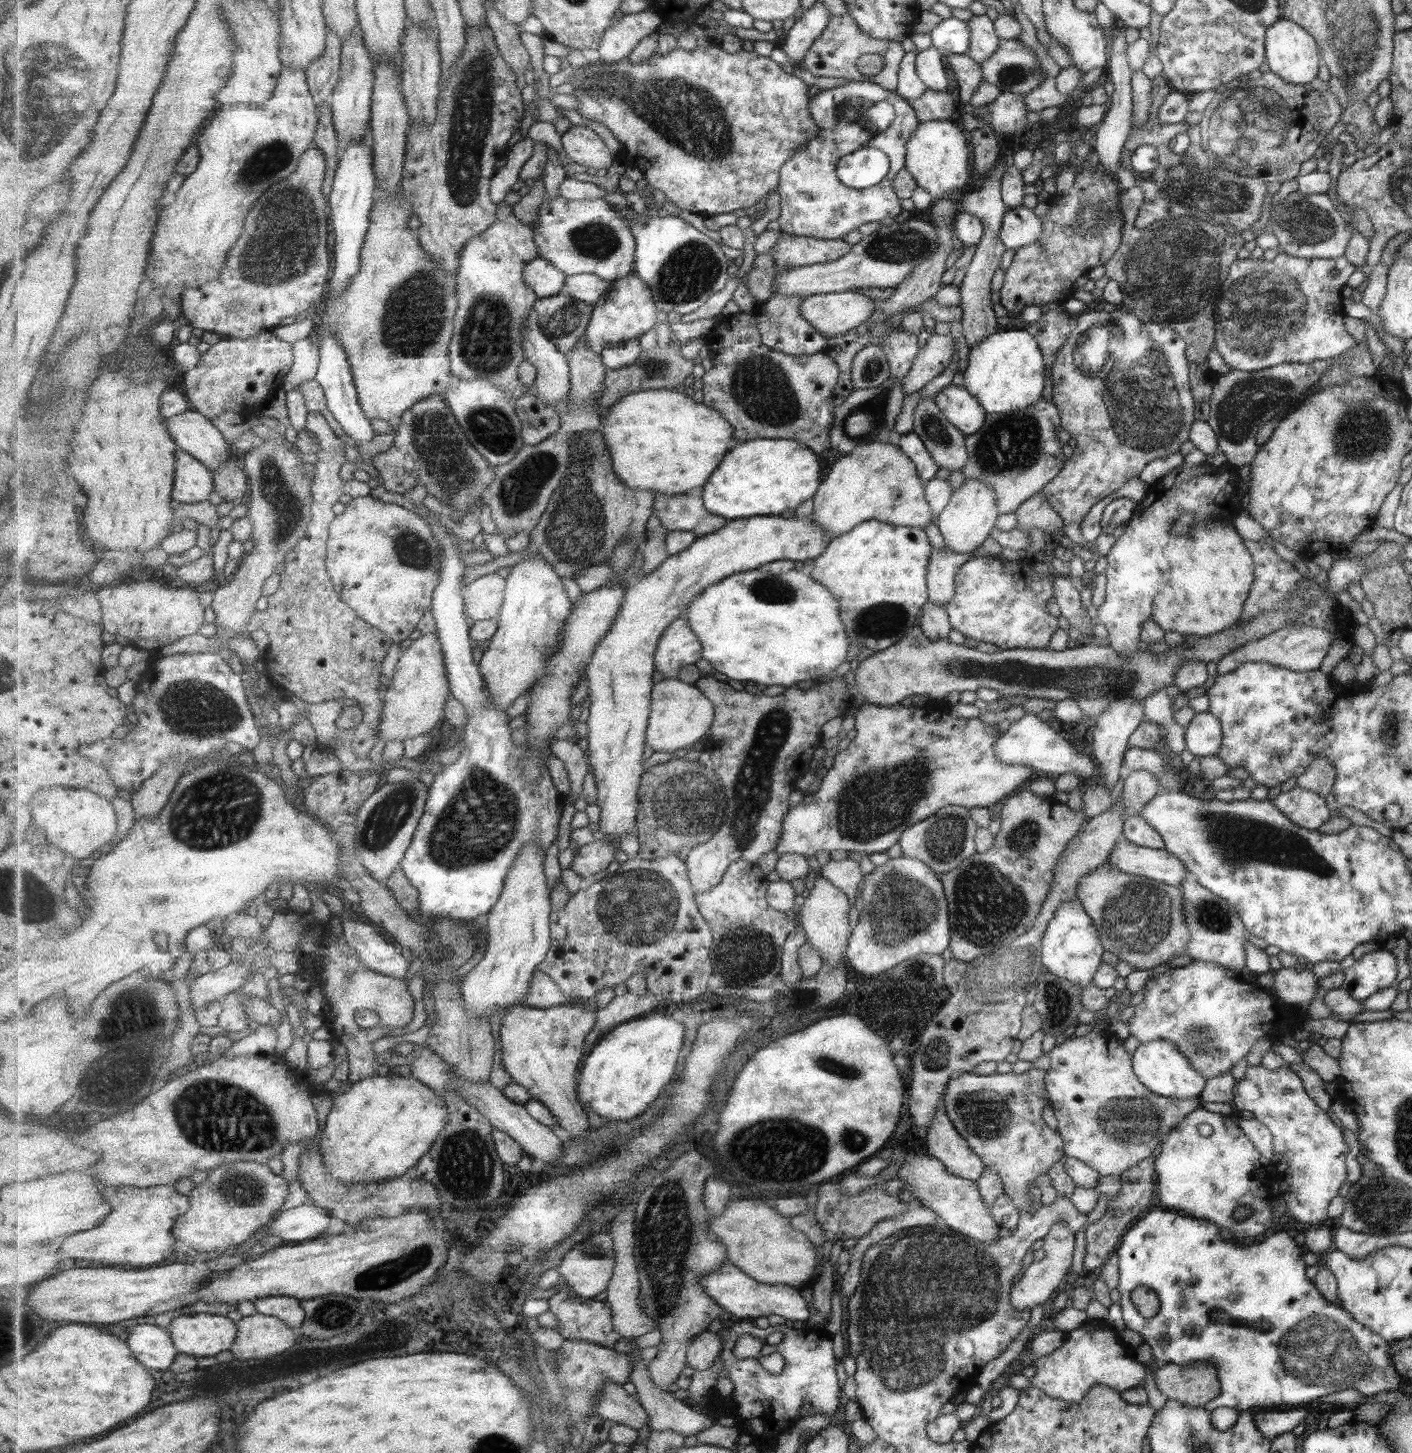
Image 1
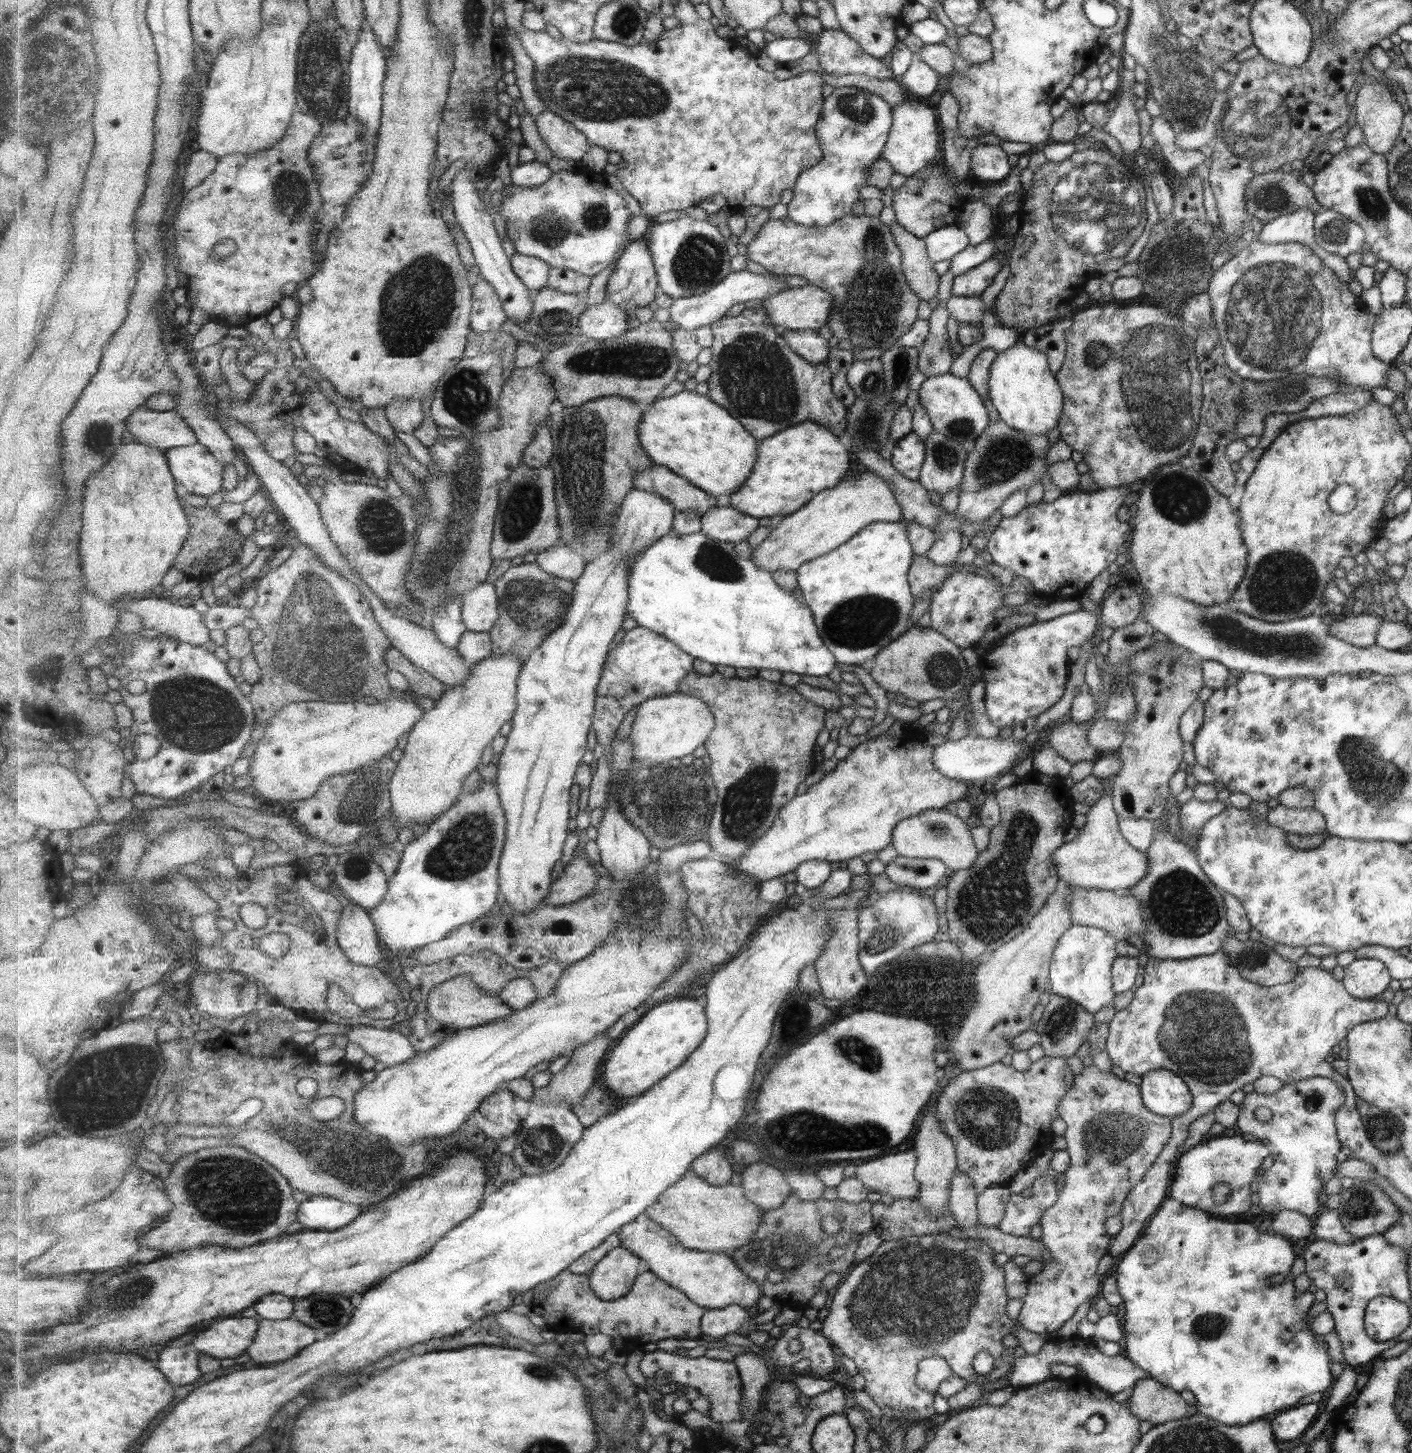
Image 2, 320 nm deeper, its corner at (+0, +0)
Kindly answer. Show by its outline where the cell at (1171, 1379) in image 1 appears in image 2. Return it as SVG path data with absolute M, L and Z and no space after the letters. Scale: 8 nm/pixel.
M1151 1377L1136 1381L1129 1391L1129 1410L1139 1421L1147 1420L1152 1425L1160 1425L1196 1412L1196 1405L1185 1404L1179 1393L1169 1390Z

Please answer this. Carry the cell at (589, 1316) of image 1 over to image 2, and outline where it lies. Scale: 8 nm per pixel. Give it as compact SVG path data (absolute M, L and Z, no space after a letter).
M567 1269L553 1280L540 1283L532 1290L531 1310L545 1319L545 1325L557 1326L561 1332L583 1330L587 1336L605 1333L613 1338L638 1338L642 1344L657 1344L658 1340L668 1338L697 1340L701 1336L706 1308L649 1269L644 1269L633 1290L619 1300L599 1298L592 1289L591 1277L590 1273L578 1275Z

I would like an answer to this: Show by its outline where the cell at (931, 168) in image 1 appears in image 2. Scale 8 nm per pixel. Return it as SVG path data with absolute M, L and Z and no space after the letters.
M917 100L903 101L898 105L891 104L892 124L888 132L888 140L884 142L881 150L881 159L885 160L891 169L904 177L913 176L935 162L937 154L937 128L935 128L935 116L929 108L923 104L917 104Z

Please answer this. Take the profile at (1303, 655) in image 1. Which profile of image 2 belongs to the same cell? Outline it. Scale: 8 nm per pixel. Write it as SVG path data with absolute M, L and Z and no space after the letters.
M1361 613L1344 617L1331 617L1329 634L1335 634L1342 642L1351 646L1367 649L1374 646L1377 629L1382 625L1383 618L1379 615Z

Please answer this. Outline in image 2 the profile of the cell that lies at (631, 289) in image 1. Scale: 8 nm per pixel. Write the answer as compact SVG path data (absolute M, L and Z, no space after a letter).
M639 239L632 242L623 250L617 261L617 268L609 279L607 298L611 298L617 306L623 307L632 316L637 309L650 307L657 296L657 288L660 288L652 242L649 239Z

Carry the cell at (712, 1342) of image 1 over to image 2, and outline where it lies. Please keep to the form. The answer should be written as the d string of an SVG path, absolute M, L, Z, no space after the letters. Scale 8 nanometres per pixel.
M740 1304L722 1309L706 1309L702 1318L702 1332L710 1338L721 1340L727 1334L737 1333L749 1320L749 1310Z

